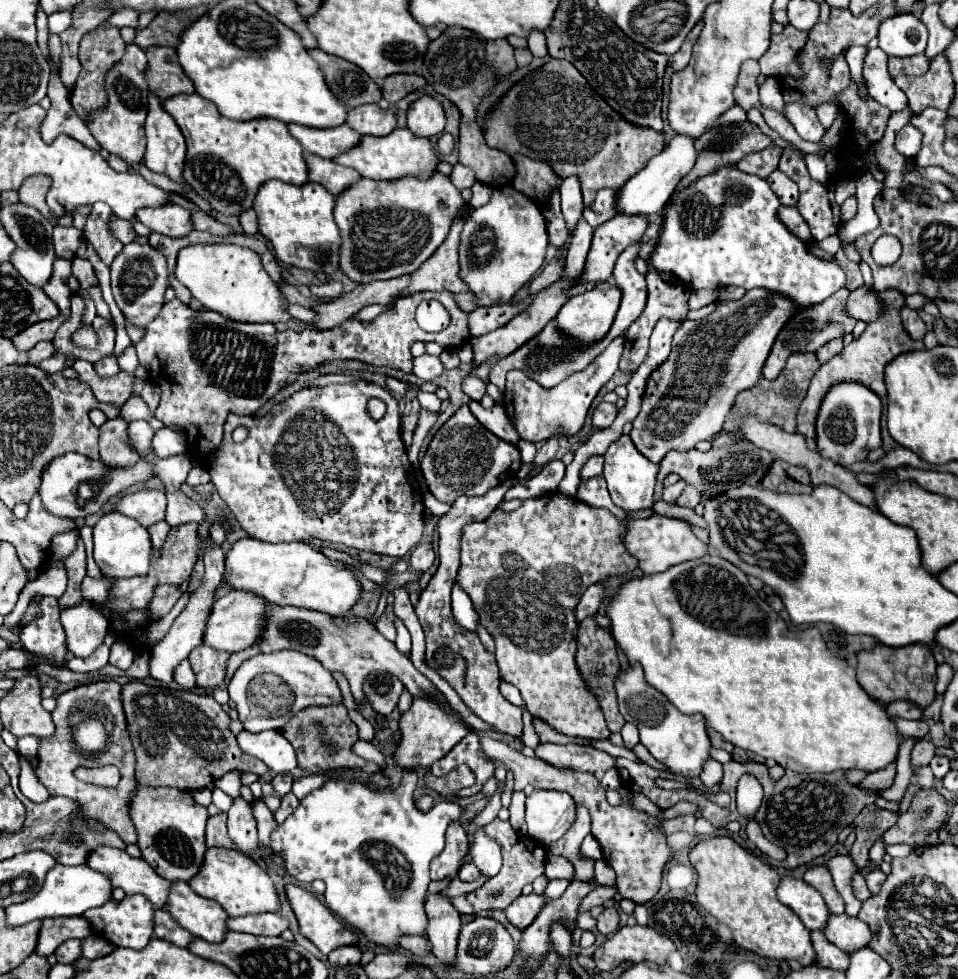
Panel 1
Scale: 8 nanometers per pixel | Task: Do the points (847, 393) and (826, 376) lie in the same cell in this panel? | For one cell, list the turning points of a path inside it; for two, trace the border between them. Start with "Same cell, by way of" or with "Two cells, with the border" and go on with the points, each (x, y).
Two cells, with the border (822, 408), (823, 398), (825, 398), (827, 392), (830, 392), (832, 387), (835, 387), (835, 384), (863, 384), (864, 387), (870, 388), (875, 394)

